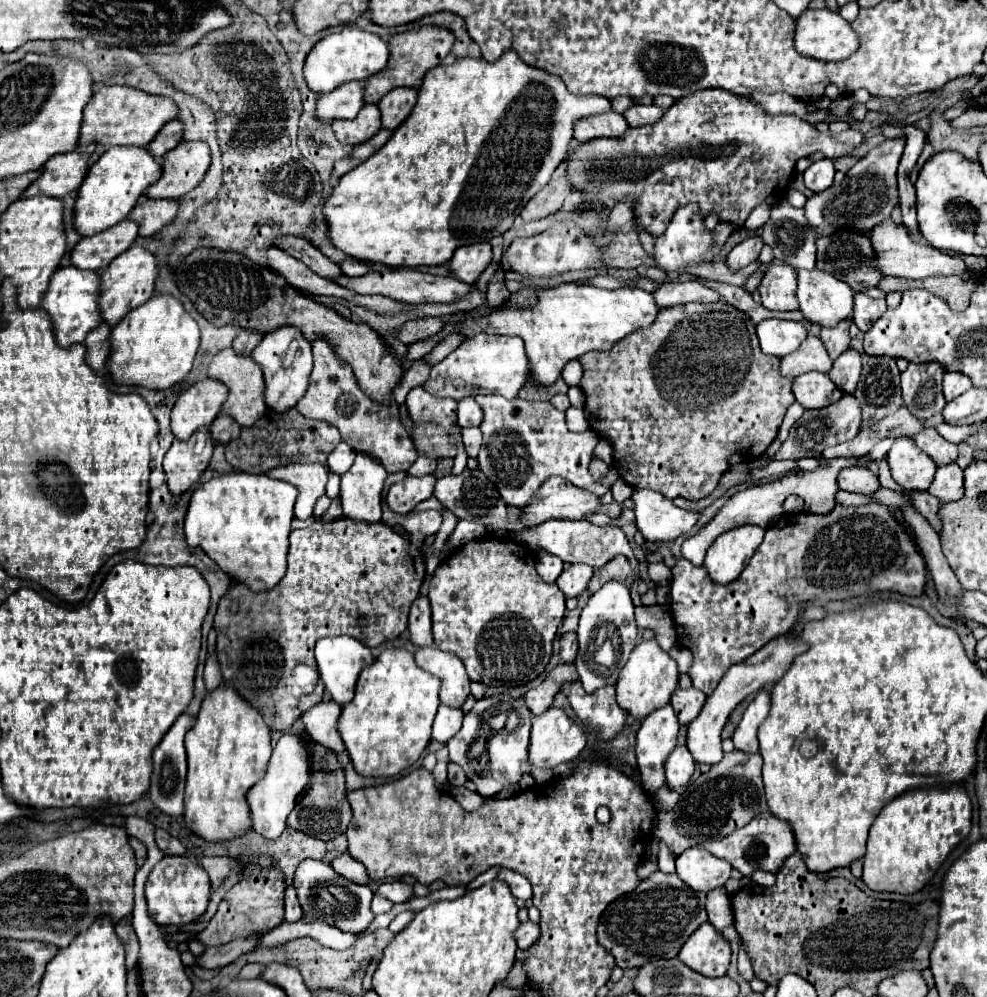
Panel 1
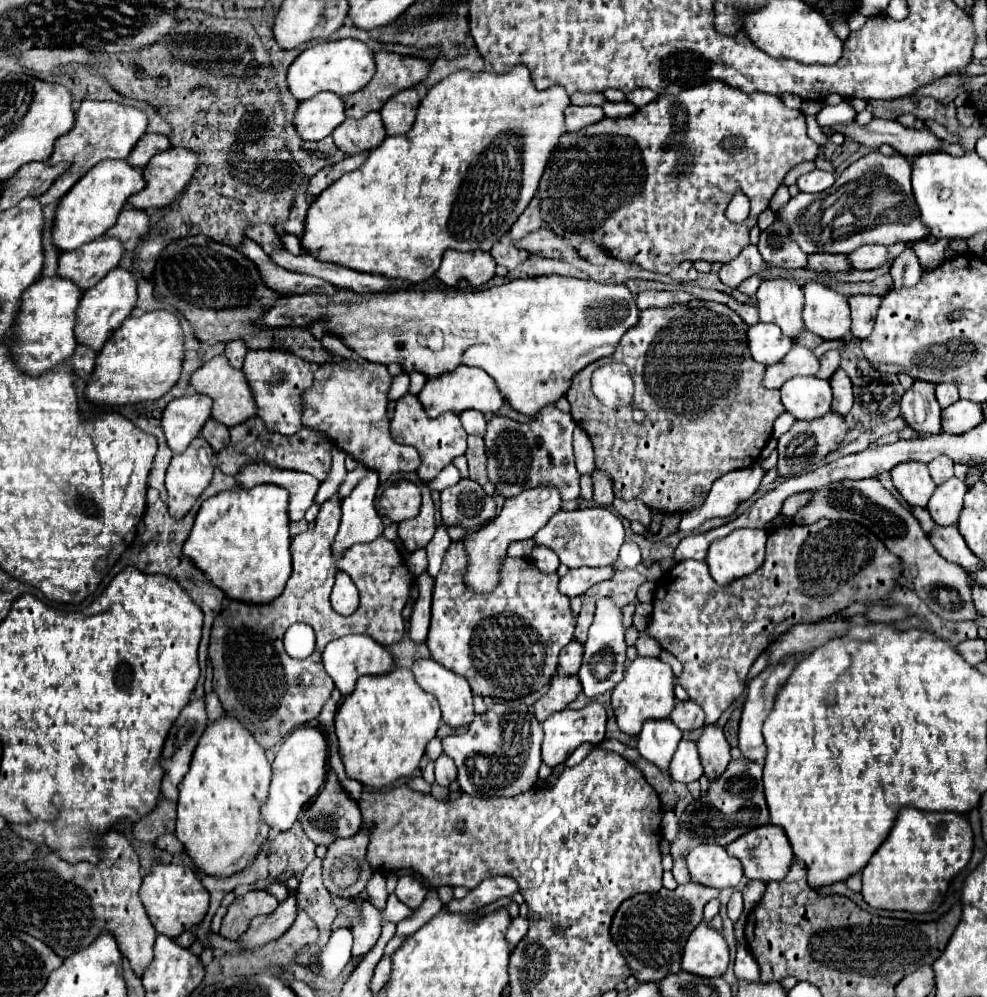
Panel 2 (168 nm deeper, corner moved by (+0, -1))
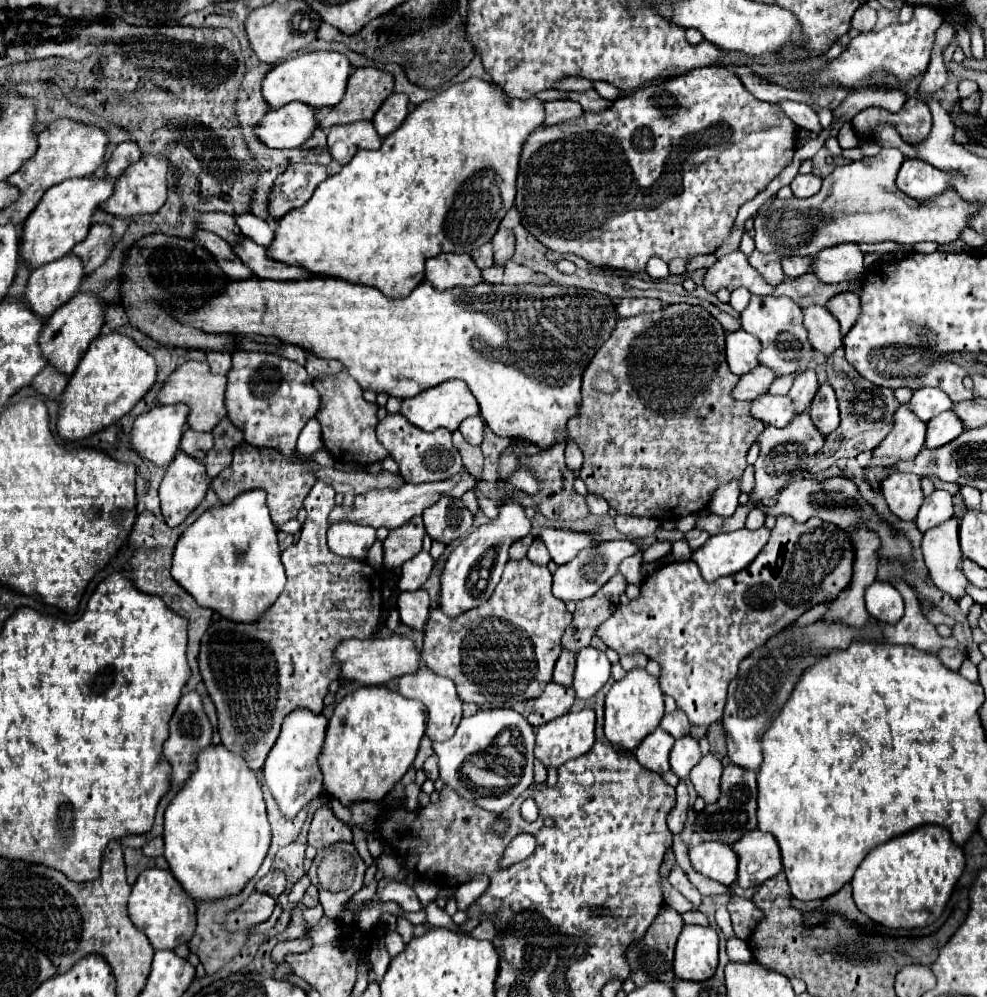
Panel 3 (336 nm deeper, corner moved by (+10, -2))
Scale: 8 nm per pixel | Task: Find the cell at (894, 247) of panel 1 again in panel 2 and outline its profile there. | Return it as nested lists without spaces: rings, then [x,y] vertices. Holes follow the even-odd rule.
[[[861,246],[853,250],[849,256],[853,270],[873,270],[887,262],[887,248],[885,246]]]

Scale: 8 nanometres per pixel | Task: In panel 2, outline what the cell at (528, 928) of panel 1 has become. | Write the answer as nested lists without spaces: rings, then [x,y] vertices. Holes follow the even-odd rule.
[[[517,916],[517,918],[511,920],[511,926],[507,928],[505,938],[507,938],[507,942],[509,942],[511,946],[515,946],[515,944],[517,944],[525,934],[527,934],[527,930],[529,930],[529,922],[527,922],[525,918]]]

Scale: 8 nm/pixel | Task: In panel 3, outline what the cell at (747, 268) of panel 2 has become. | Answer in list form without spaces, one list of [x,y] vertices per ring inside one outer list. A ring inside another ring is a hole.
[[[739,249],[733,253],[727,253],[719,257],[705,275],[703,281],[705,289],[711,293],[717,293],[719,289],[737,289],[745,287],[755,295],[771,295],[775,291],[775,285],[767,283],[747,261],[747,255],[741,253]]]

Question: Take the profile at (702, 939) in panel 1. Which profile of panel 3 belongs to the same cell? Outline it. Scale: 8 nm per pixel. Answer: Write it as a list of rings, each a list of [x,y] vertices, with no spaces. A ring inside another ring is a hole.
[[[685,925],[675,947],[675,977],[705,981],[717,969],[717,933],[713,927]]]

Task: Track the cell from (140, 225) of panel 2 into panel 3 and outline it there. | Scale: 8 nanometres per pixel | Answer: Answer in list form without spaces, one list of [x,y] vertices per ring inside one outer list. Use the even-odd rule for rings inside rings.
[[[97,223],[89,229],[87,239],[73,247],[73,255],[81,255],[85,259],[85,273],[93,273],[97,267],[105,263],[113,249],[113,229],[107,223]]]

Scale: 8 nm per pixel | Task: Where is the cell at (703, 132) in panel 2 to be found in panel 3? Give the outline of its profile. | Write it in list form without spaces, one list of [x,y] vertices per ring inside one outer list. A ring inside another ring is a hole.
[[[711,67],[705,71],[691,71],[689,75],[681,75],[681,79],[669,79],[663,83],[651,83],[649,87],[641,87],[621,99],[617,99],[609,111],[601,115],[583,113],[581,119],[565,121],[553,127],[539,127],[525,143],[521,153],[521,171],[517,179],[517,199],[515,209],[521,215],[523,227],[535,235],[547,249],[559,253],[573,253],[589,261],[591,265],[603,265],[613,269],[627,271],[643,271],[651,257],[659,257],[665,263],[675,257],[693,259],[697,255],[717,253],[717,249],[729,239],[737,209],[757,197],[767,185],[793,161],[795,153],[795,123],[783,113],[783,109],[775,103],[765,103],[755,99],[741,83],[741,79],[733,73],[731,67]]]

